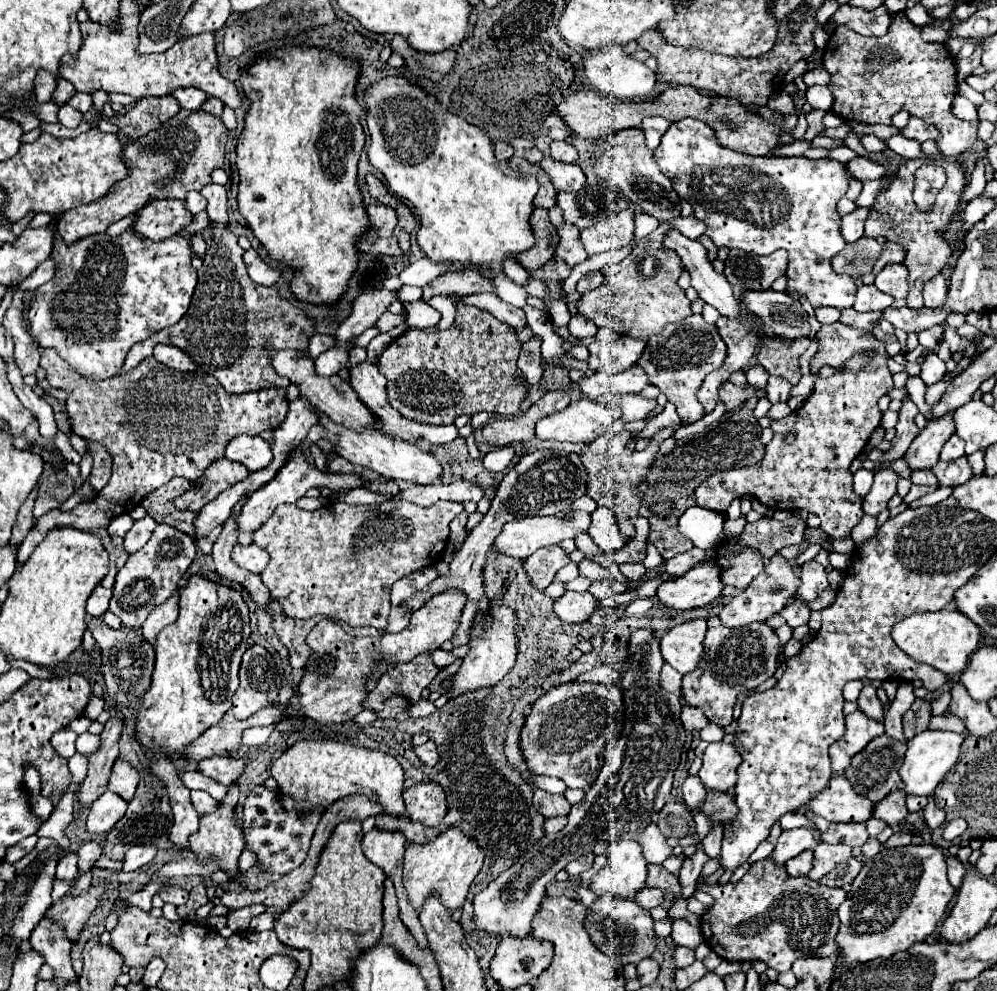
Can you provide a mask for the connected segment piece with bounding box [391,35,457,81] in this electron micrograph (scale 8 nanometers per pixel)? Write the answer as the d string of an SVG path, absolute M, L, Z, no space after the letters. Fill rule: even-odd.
M393 35L391 51L397 51L403 55L405 65L413 75L427 77L431 81L441 81L457 63L455 49L447 49L443 53L415 51L411 45L407 45L407 39L403 39L401 35Z

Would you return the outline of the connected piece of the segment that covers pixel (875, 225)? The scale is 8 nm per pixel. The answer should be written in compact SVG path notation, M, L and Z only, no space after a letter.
M905 161L899 167L897 177L891 183L891 187L885 193L877 195L875 203L871 205L867 229L865 229L867 237L885 237L885 239L895 241L895 243L905 247L905 251L907 251L905 267L909 269L909 295L907 295L907 307L909 309L921 309L923 307L923 297L921 297L923 283L929 281L931 277L935 277L949 263L949 257L951 257L949 243L943 237L939 237L935 231L937 231L937 227L943 227L949 221L949 217L953 215L953 211L957 207L957 199L967 185L963 169L955 163L945 163L947 183L941 189L941 193L937 195L935 207L931 209L931 213L919 213L915 209L915 203L911 197L913 195L913 173L915 173L915 169L917 169L915 161Z

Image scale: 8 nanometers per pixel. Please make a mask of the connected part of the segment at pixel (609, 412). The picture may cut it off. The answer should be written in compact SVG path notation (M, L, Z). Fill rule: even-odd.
M579 399L569 403L563 411L543 417L537 423L535 433L539 439L591 443L599 435L607 433L619 417L621 411L615 403L609 407L591 399Z

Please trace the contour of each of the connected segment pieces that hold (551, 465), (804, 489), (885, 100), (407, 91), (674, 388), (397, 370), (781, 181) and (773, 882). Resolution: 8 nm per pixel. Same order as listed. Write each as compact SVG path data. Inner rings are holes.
M541 449L541 451L533 451L527 453L519 459L519 463L515 467L511 467L511 471L501 479L499 487L497 487L497 495L491 503L491 509L483 515L481 523L477 527L471 529L471 533L467 535L465 543L461 545L461 549L455 553L447 575L439 575L435 581L429 583L427 589L415 593L413 597L403 601L403 607L407 607L409 611L417 611L421 609L433 595L445 591L447 587L459 587L467 593L467 597L471 601L481 603L481 599L485 597L483 593L483 565L485 565L485 555L495 539L495 535L499 535L501 527L517 517L529 517L529 515L555 515L559 511L567 511L571 507L571 503L585 495L587 491L587 471L579 459L577 453L563 453L563 451L555 451L555 449Z
M843 323L823 325L817 337L821 349L813 359L813 373L823 365L841 367L855 353L871 351L877 355L861 367L861 371L839 371L827 379L819 379L813 393L799 409L781 421L771 421L773 439L757 465L715 473L697 487L699 507L725 513L733 499L749 493L769 509L803 509L819 515L821 527L831 539L849 537L851 529L859 523L863 517L863 499L851 489L853 475L849 465L865 449L871 433L881 425L877 399L893 389L891 371L887 367L889 355L883 341L873 335L863 335L861 329L847 327ZM785 431L797 433L797 441L793 445L783 441Z
M901 13L893 15L891 27L889 27L887 35L883 35L883 37L863 37L863 35L847 29L847 27L837 27L831 33L831 37L825 45L825 53L823 53L823 67L831 75L829 89L835 97L831 111L845 121L889 125L891 117L905 109L905 111L909 111L909 115L915 115L915 117L935 125L942 136L936 141L941 153L944 156L956 158L957 155L967 151L977 141L980 121L961 121L952 113L953 97L957 93L957 69L953 63L955 63L953 55L947 51L945 45L923 41L921 39L921 27L913 25Z
M403 75L375 81L363 101L371 133L369 163L385 175L393 195L415 207L421 221L417 243L431 261L471 261L501 271L505 259L533 247L529 217L539 183L497 161L483 129L449 113Z
M689 315L679 323L669 323L669 327L663 327L659 335L653 335L647 341L645 351L639 357L639 367L649 375L649 381L667 395L667 401L677 407L679 417L683 421L695 423L699 417L703 417L703 407L697 401L695 393L705 375L723 365L725 355L727 347L717 329L705 323L701 315Z
M450 296L457 302L457 308L455 323L447 331L405 331L379 357L377 367L387 379L391 407L403 417L427 425L449 425L459 415L473 415L477 411L515 415L527 397L525 381L519 383L515 379L521 351L515 329L495 319L489 311L461 303L460 296Z
M683 119L669 125L655 149L655 159L673 183L677 195L689 201L695 209L695 217L707 225L707 235L711 241L729 249L743 249L747 253L767 255L775 249L785 249L789 253L787 267L787 295L795 301L805 297L813 309L835 307L839 311L853 307L857 285L853 277L835 273L831 259L845 249L845 239L841 237L841 217L835 212L835 203L847 193L853 181L845 171L845 165L827 159L807 159L807 157L753 157L745 153L721 147L715 139L715 131L699 119Z
M765 857L749 867L749 871L737 883L715 883L709 885L705 877L699 877L699 889L709 893L715 903L703 913L701 933L703 941L725 961L765 961L767 967L775 971L789 971L791 963L799 957L839 957L839 947L835 945L835 935L839 929L837 907L845 901L847 893L843 889L831 889L819 881L807 877L789 877L785 867L775 867L771 857Z

